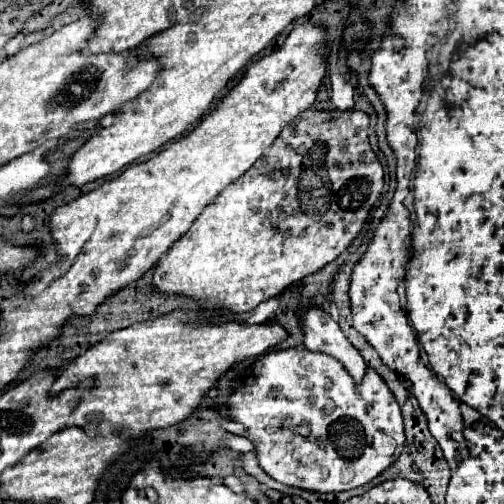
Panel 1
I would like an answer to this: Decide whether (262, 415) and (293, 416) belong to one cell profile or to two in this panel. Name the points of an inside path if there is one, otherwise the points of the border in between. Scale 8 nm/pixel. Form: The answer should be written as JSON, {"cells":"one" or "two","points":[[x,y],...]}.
{"cells":"one","points":[[278,406]]}

